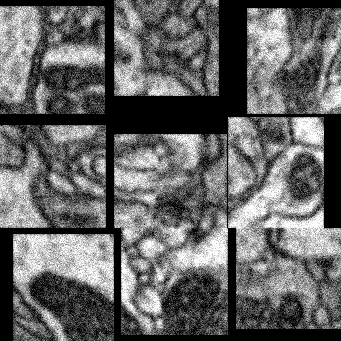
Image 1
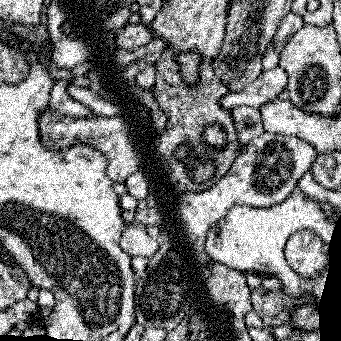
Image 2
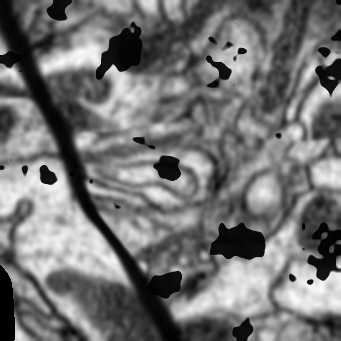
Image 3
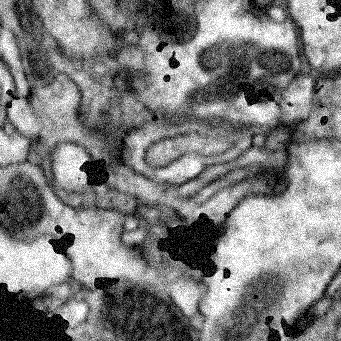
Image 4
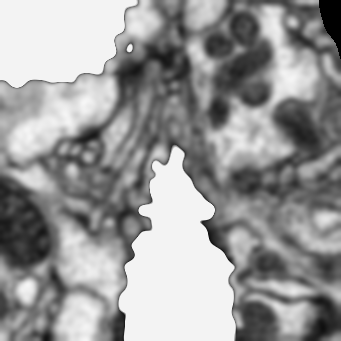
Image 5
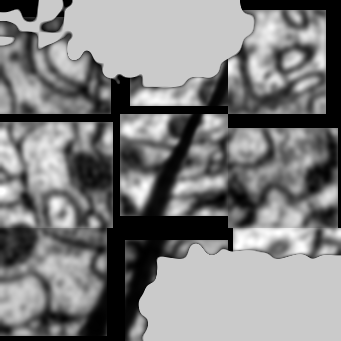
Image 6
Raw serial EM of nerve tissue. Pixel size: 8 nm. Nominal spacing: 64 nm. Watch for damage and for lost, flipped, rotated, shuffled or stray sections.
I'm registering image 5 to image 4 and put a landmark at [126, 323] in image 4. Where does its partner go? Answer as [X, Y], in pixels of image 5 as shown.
[11, 238]

